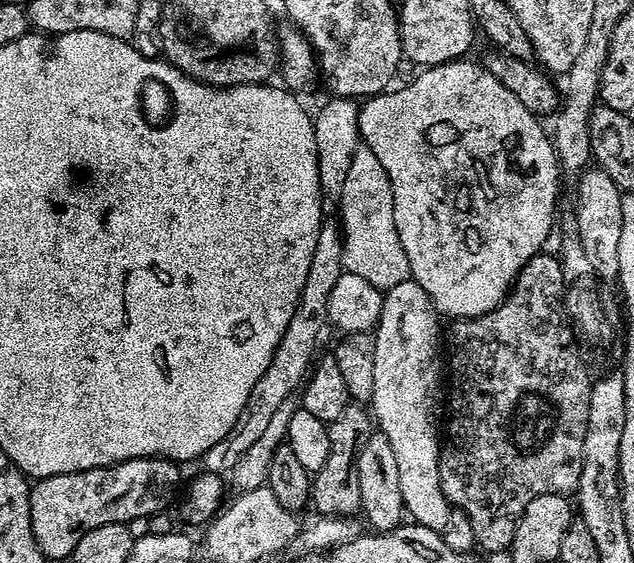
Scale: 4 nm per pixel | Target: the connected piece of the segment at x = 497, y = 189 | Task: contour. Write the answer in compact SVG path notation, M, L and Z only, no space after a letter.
M471 58L451 60L447 64L427 66L412 84L404 88L380 92L370 97L359 110L359 134L362 143L377 154L381 166L385 166L385 174L389 174L389 182L393 190L393 222L397 226L397 238L401 238L401 246L405 246L405 258L409 258L410 279L418 282L421 290L429 294L436 312L450 318L474 318L485 316L488 312L503 303L504 296L511 291L516 276L534 256L544 251L543 243L557 220L555 199L559 196L559 178L561 171L559 157L555 154L554 143L543 133L539 125L540 117L521 104L516 94L510 93L492 74L488 68L477 65Z

